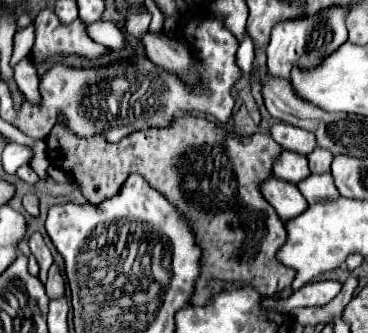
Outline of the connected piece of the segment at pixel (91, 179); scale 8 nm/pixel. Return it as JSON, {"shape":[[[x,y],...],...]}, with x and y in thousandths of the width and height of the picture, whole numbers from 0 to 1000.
{"shape":[[[497,345],[497,351],[476,351],[454,381],[383,387],[372,399],[356,399],[351,411],[334,411],[318,429],[296,429],[274,399],[253,411],[209,411],[177,375],[177,357],[160,351],[155,381],[144,381],[128,411],[133,465],[155,489],[149,411],[160,417],[160,459],[171,459],[171,477],[177,477],[171,502],[182,502],[182,514],[204,532],[204,544],[215,550],[242,610],[269,610],[291,592],[307,592],[329,568],[329,550],[345,538],[345,520],[378,520],[421,568],[438,568],[438,580],[459,604],[470,604],[481,628],[492,628],[492,640],[514,652],[514,670],[524,676],[535,724],[552,742],[552,778],[546,778],[552,814],[546,814],[546,832],[535,838],[519,916],[563,916],[568,904],[579,904],[579,874],[568,862],[573,838],[601,844],[611,868],[649,868],[649,862],[682,856],[688,868],[704,868],[709,886],[747,886],[796,850],[804,814],[769,802],[764,784],[753,784],[753,748],[764,748],[764,736],[774,736],[780,724],[774,670],[753,652],[747,628],[709,586],[709,550],[742,532],[742,514],[736,514],[742,489],[769,453],[736,417],[736,405],[693,399],[682,411],[649,411],[606,381],[590,381],[557,351]]]}

